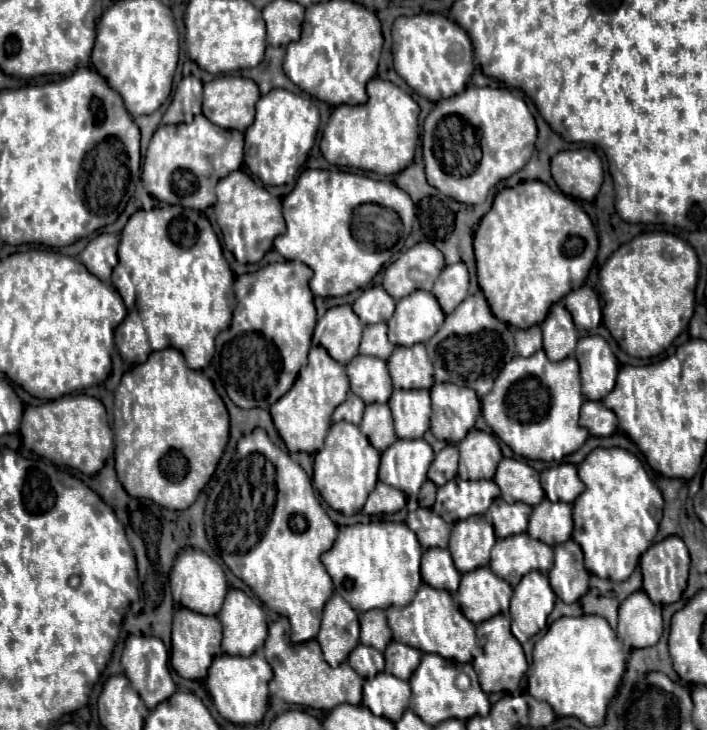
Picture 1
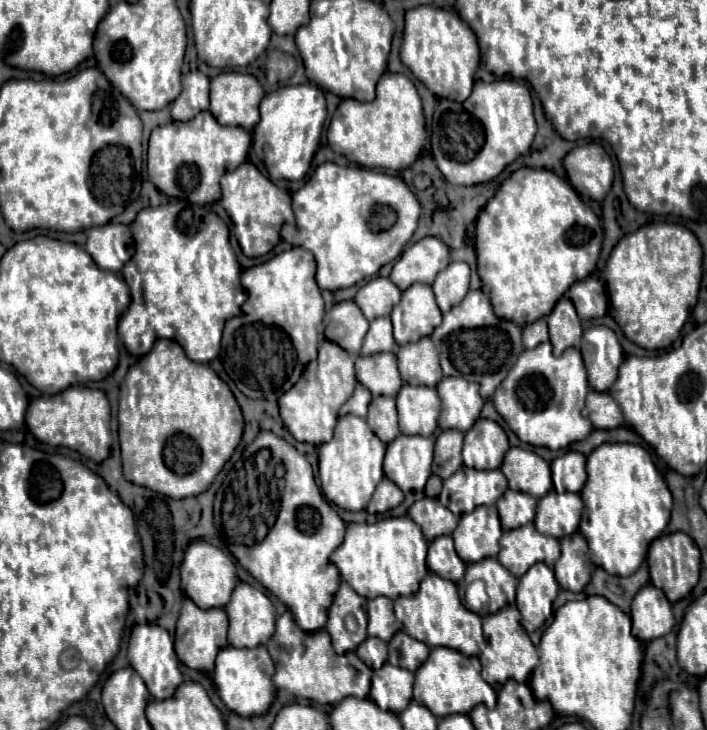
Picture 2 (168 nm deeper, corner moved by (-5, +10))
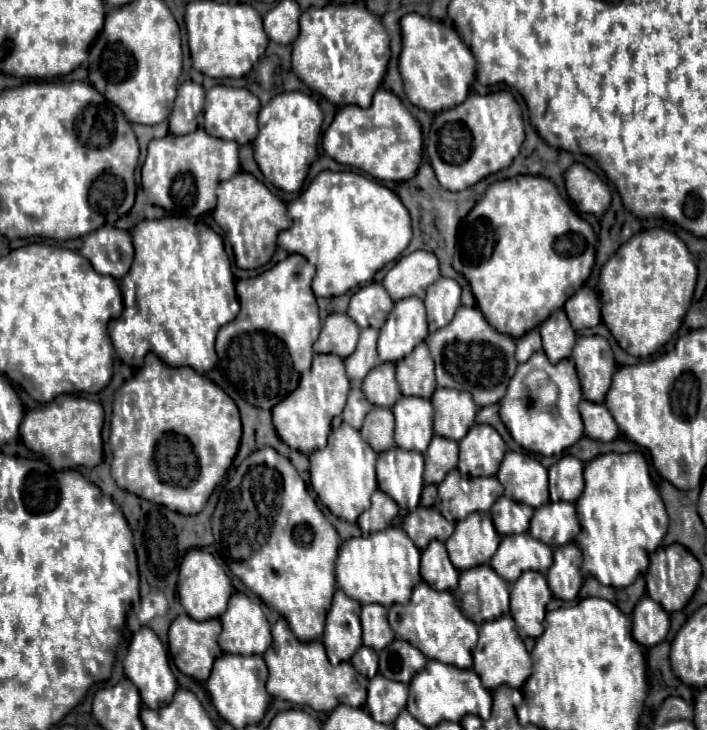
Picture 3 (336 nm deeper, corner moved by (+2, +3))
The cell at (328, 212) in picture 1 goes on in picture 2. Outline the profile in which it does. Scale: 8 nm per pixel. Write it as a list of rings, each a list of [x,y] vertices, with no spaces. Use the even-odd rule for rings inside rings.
[[[325,162],[311,174],[307,184],[293,194],[293,212],[297,214],[295,226],[293,226],[293,230],[281,230],[281,238],[285,242],[289,242],[291,246],[303,246],[303,248],[311,250],[317,260],[319,288],[335,292],[339,288],[349,288],[349,286],[377,274],[383,264],[395,260],[403,252],[405,244],[411,240],[419,222],[421,208],[417,198],[407,188],[407,184],[397,176],[389,176],[389,174],[354,164],[337,166],[333,162]],[[375,206],[389,206],[395,210],[397,220],[391,228],[379,230],[379,232],[373,232],[369,228],[369,220],[373,216]]]

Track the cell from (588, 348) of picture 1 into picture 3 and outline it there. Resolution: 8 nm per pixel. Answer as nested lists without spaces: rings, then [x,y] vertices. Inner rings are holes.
[[[600,335],[578,337],[572,359],[576,363],[584,397],[588,401],[602,403],[610,387],[612,373],[616,371],[616,361],[608,341]]]

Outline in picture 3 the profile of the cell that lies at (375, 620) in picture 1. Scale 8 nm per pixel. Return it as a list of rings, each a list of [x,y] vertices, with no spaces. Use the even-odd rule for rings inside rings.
[[[382,605],[362,606],[362,643],[374,651],[384,649],[394,641],[394,631],[388,625],[386,609]]]

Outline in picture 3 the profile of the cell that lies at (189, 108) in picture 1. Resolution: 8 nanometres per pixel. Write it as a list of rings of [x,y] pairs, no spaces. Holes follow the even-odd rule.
[[[186,81],[180,85],[180,95],[176,97],[174,109],[168,117],[172,135],[186,135],[192,129],[200,127],[204,111],[204,89],[194,81]]]

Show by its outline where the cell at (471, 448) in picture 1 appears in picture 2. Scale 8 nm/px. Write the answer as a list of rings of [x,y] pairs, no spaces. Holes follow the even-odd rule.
[[[479,418],[475,426],[465,434],[463,462],[475,470],[495,470],[501,466],[509,440],[505,430],[487,418]]]

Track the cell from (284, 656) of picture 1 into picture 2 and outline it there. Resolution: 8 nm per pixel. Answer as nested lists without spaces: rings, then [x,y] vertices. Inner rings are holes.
[[[287,610],[285,614],[281,614],[277,618],[277,626],[275,626],[275,634],[273,638],[267,642],[267,650],[273,658],[275,664],[275,673],[273,675],[273,683],[277,688],[287,690],[293,696],[299,698],[309,698],[313,702],[319,704],[339,704],[343,698],[347,696],[355,696],[355,698],[367,698],[369,690],[371,690],[371,668],[367,668],[353,652],[347,652],[345,656],[335,654],[333,646],[331,646],[331,638],[325,630],[319,632],[303,632],[295,620],[293,614]]]

